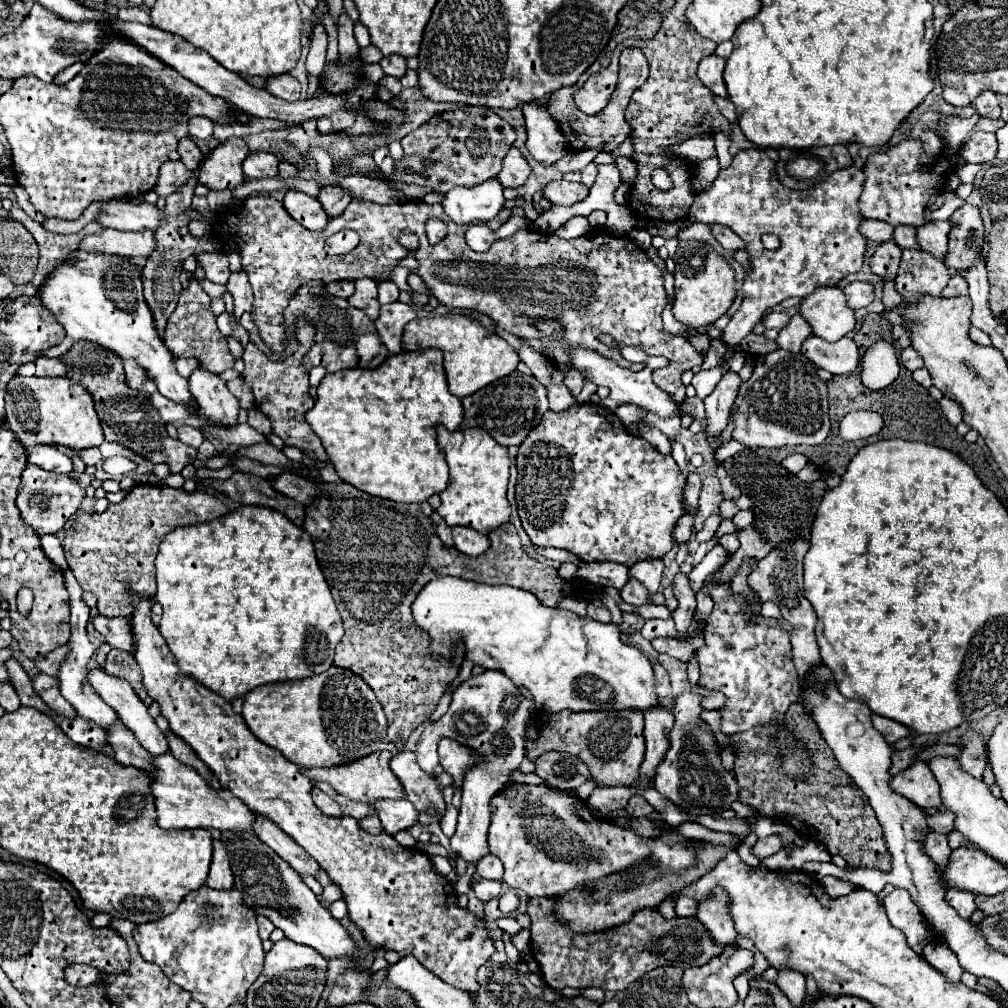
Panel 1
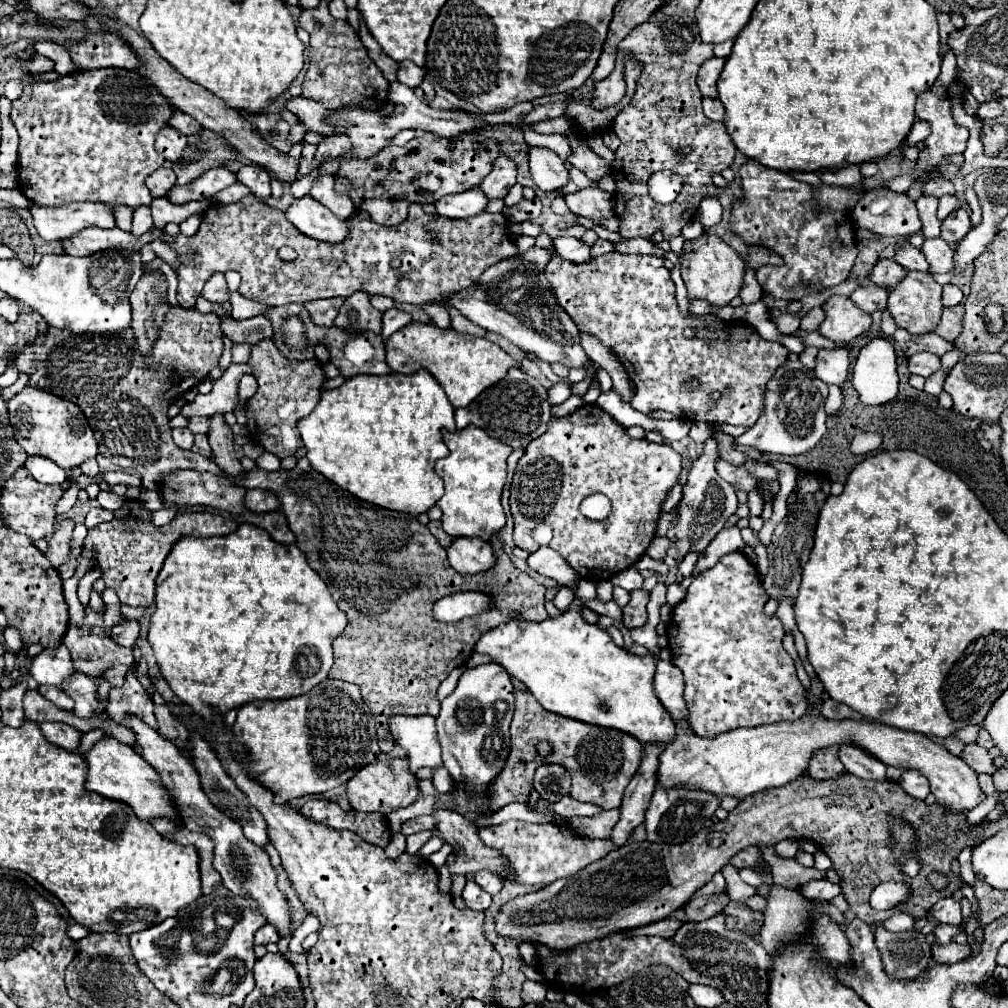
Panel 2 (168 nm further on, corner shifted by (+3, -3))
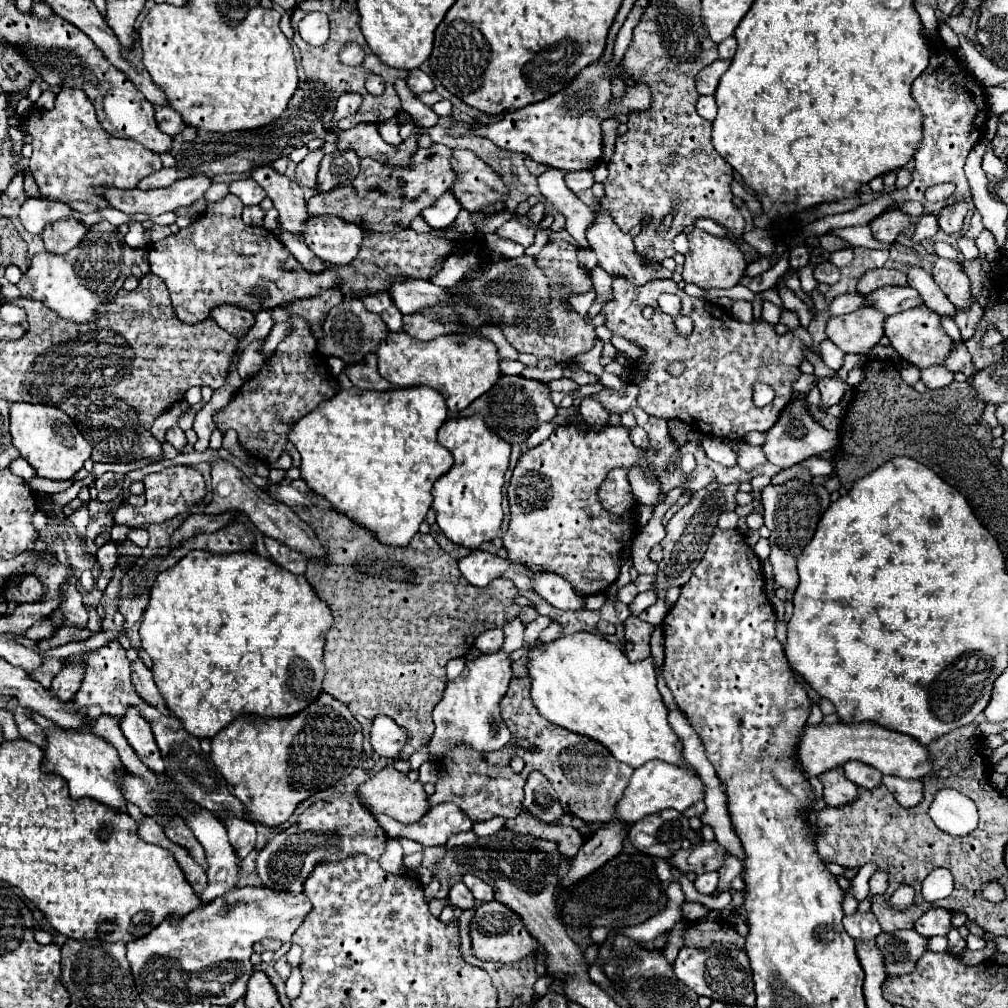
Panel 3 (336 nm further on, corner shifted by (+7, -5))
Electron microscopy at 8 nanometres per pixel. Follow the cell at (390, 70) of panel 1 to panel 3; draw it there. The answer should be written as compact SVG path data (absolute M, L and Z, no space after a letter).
M420 69L408 71L406 83L408 83L410 91L414 91L414 93L424 93L424 91L432 91L432 89L434 89L432 79L430 79L424 71L420 71Z

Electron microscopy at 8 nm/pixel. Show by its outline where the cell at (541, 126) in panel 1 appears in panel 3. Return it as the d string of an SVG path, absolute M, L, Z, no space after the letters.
M548 169L538 175L538 189L540 195L554 205L564 217L566 217L566 231L578 241L580 247L590 247L584 231L590 225L590 221L594 221L592 209L586 207L566 185L564 181L564 173L558 169Z

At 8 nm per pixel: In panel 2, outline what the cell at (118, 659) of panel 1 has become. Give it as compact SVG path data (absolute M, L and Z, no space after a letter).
M134 673L126 675L126 683L122 687L110 689L110 703L106 707L106 713L116 723L122 723L124 717L132 715L158 731L152 709L154 709L154 703L148 699L146 689L138 683Z

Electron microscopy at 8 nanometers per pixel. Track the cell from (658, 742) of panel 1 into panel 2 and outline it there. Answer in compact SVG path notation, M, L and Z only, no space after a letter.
M644 747L642 765L624 791L620 805L620 819L608 837L614 847L626 845L634 829L644 823L646 807L656 789L656 759L660 753L662 753L660 747Z

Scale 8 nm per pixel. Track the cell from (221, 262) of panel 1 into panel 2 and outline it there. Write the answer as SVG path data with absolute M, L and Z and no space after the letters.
M214 275L214 279L210 279L202 291L202 297L206 301L212 301L212 303L226 303L230 301L230 295L228 295L228 285L226 285L226 279L224 275Z

